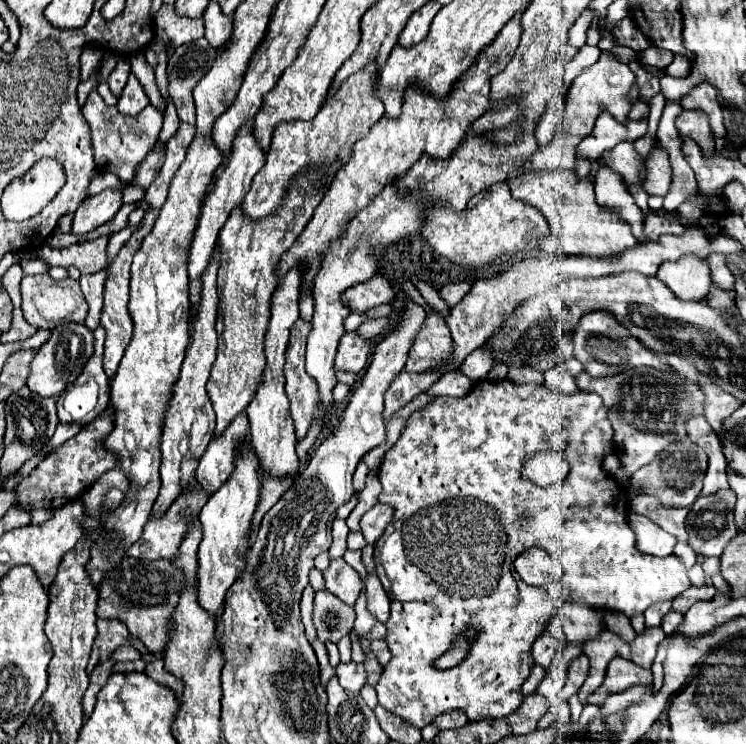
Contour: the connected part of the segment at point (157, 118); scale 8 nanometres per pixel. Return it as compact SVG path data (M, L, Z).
M97 86L91 90L85 106L81 108L85 120L91 126L91 138L93 138L93 152L95 152L95 162L99 170L109 170L117 174L123 182L129 182L133 178L133 170L141 158L155 146L161 124L163 124L163 114L155 106L145 106L137 116L123 116L117 112L117 108L109 108L103 98L97 92Z

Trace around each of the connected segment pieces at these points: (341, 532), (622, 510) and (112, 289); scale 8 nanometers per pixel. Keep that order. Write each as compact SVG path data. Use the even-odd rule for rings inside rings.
M335 520L333 522L333 544L329 548L329 556L335 560L335 558L341 558L347 550L347 534L349 534L349 528L345 526L345 520Z
M483 380L483 382L477 382L467 396L461 396L461 398L439 396L427 408L415 412L409 418L409 424L403 430L401 438L385 452L385 458L383 458L381 470L379 470L379 480L383 484L383 492L379 494L379 502L395 508L395 518L393 518L391 530L387 526L383 536L375 542L377 576L381 578L383 588L391 598L391 618L385 624L387 626L385 640L387 640L387 646L391 650L391 660L383 668L383 674L381 674L379 682L375 686L377 696L379 696L379 704L387 712L401 716L405 722L409 722L417 728L427 726L429 722L433 722L435 716L439 716L441 712L451 710L451 708L463 710L469 716L469 720L503 718L503 716L507 716L507 714L511 714L519 708L521 698L523 698L521 692L519 692L519 686L529 676L529 668L533 666L531 644L535 642L537 636L541 636L541 632L547 630L549 620L557 614L557 610L565 602L565 598L583 598L589 604L589 608L595 608L595 610L609 610L611 608L613 612L621 612L621 614L633 618L637 614L643 614L649 606L663 602L663 600L673 600L677 594L681 594L683 590L689 588L687 568L681 562L681 558L677 558L675 554L665 556L665 558L657 558L657 556L651 556L651 554L641 554L637 550L633 530L629 530L629 524L627 524L627 504L629 504L627 496L629 494L601 466L601 462L607 454L613 454L613 428L611 428L611 422L607 418L607 410L605 410L603 400L597 394L583 394L583 392L577 392L573 396L565 396L565 394L559 394L559 392L551 392L543 384L541 386L517 386L517 384L511 384L509 380L501 380L501 382ZM545 450L561 454L563 460L567 460L569 466L571 466L571 472L567 474L567 478L551 484L549 488L541 488L541 486L521 478L521 466L525 464L525 456L521 456L521 454L527 452L527 456L533 456L533 454L545 452ZM527 540L535 540L535 546L543 548L551 556L553 554L559 556L559 562L561 562L563 572L565 572L559 582L551 582L547 586L529 586L529 584L521 582L521 578L517 576L517 572L513 568L513 560L515 560L515 556L519 556L529 546ZM463 634L473 634L469 652L463 658L463 662L449 668L449 670L433 668L433 660L439 658L441 654L445 654L447 650L451 650L451 646Z
M149 206L145 210L145 216L141 220L141 224L137 226L137 230L131 234L129 242L125 242L125 246L119 250L119 254L115 256L115 260L109 264L109 276L107 276L107 282L105 282L105 302L103 302L103 312L101 312L101 326L105 328L105 356L103 356L103 368L105 368L105 374L109 378L113 378L117 366L119 366L119 360L123 358L123 352L129 344L129 338L131 338L131 332L133 332L133 324L131 324L131 316L127 312L127 302L129 302L129 270L131 270L131 260L133 260L133 254L137 250L137 246L141 246L141 238L145 238L145 234L149 234L149 230L153 228L157 220L157 210L153 206Z

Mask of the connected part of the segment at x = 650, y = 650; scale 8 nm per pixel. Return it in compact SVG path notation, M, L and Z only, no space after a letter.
M645 628L641 634L637 634L637 638L631 642L631 660L639 666L651 668L655 652L659 642L665 638L667 634L663 632L663 628Z

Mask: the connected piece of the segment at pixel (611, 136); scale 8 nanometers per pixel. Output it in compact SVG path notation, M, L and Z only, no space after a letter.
M601 112L593 132L585 136L583 142L577 146L577 158L593 162L605 150L611 150L617 142L623 142L623 140L635 142L645 134L647 134L647 120L641 120L641 122L627 120L627 124L619 124L609 112Z

